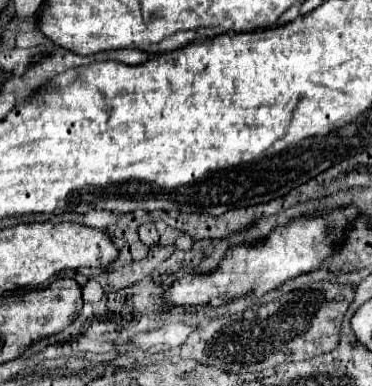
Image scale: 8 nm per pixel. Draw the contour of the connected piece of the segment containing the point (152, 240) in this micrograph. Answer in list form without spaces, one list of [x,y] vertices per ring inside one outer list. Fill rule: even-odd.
[[[144,223],[144,225],[140,225],[138,235],[140,235],[140,241],[142,241],[148,249],[154,249],[154,247],[158,245],[158,231],[156,231],[156,225],[154,225],[154,223]]]

